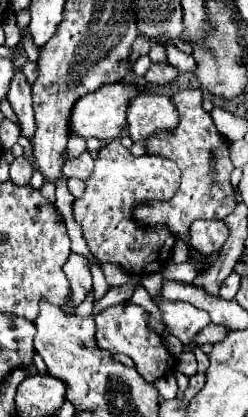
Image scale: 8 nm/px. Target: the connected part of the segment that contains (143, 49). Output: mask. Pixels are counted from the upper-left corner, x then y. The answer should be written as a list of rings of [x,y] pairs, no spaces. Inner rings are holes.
[[[138,36],[138,38],[136,38],[136,42],[132,44],[132,52],[130,52],[128,64],[134,64],[134,62],[136,62],[140,56],[148,54],[148,50],[150,50],[150,40],[146,40],[146,38]]]

